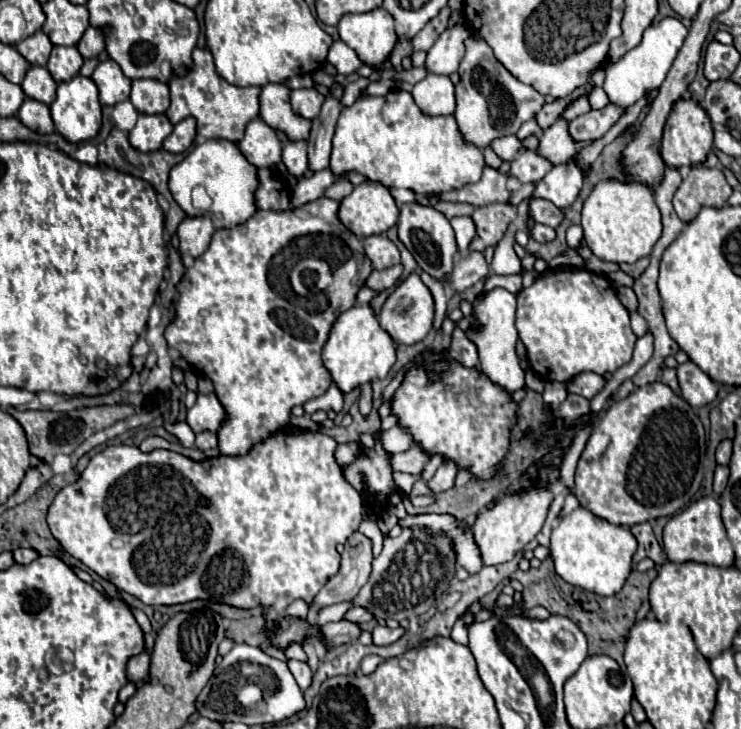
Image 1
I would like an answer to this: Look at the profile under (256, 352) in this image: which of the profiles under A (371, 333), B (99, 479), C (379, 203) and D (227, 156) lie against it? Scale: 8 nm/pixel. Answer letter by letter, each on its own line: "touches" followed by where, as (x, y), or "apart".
A: touches (327, 340)
B: touches (254, 442)
C: touches (345, 225)
D: touches (236, 224)

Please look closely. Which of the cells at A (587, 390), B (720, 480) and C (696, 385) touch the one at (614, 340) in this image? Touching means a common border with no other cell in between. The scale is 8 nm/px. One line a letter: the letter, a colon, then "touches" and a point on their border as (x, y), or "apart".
A: touches (584, 372)
B: apart
C: apart

